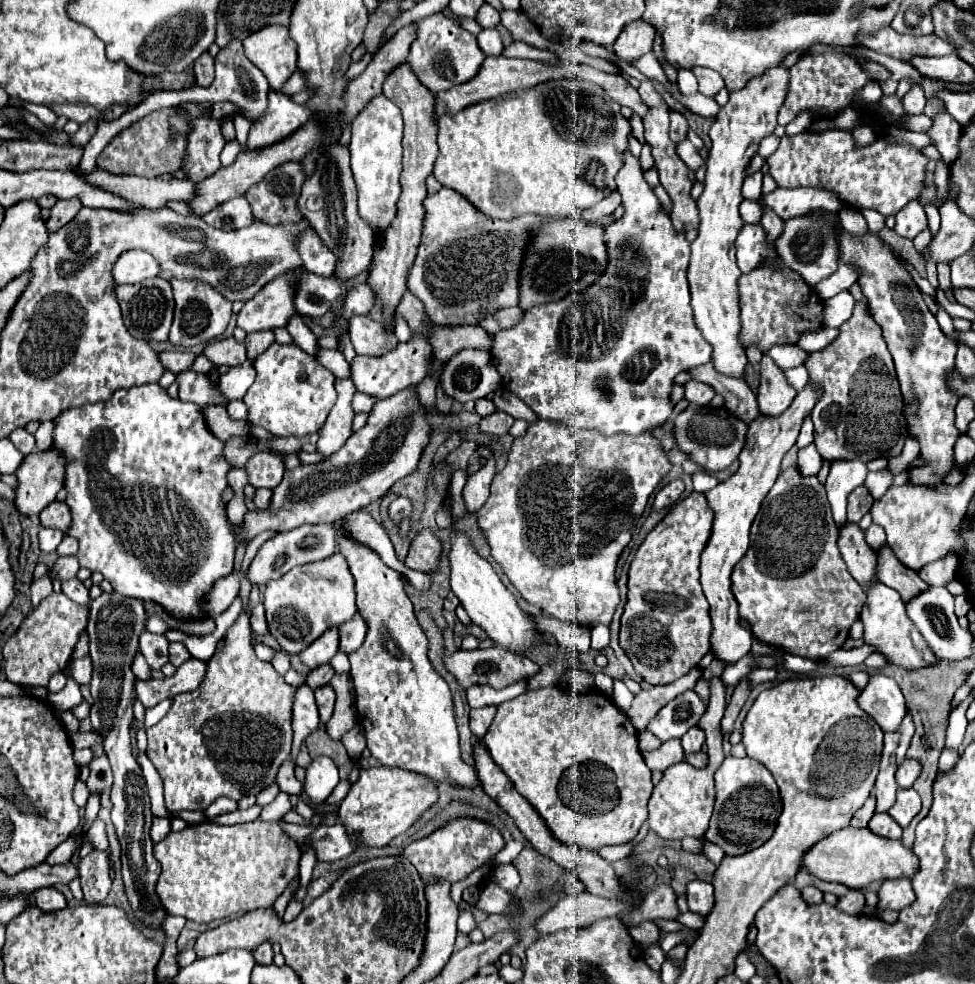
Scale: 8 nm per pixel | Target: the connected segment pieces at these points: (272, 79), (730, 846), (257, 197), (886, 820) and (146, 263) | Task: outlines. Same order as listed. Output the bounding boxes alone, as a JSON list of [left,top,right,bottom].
[[244,25,296,89],[704,755,782,855],[246,161,304,225],[868,813,902,839],[112,249,160,285]]

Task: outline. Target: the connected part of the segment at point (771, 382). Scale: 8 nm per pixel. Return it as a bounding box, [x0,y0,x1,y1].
[758,355,796,417]

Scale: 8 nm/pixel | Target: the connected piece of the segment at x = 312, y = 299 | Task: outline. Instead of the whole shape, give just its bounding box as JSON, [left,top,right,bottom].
[294,267,370,317]

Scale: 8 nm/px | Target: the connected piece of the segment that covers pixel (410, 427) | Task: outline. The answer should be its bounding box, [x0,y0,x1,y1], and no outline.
[234,387,430,545]

